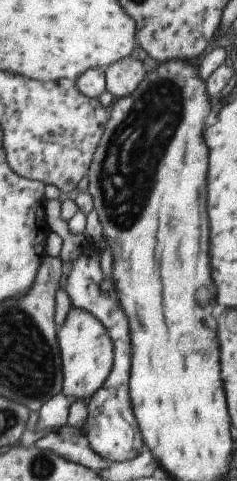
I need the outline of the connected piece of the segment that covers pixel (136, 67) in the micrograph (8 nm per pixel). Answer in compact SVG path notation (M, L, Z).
M130 56L116 60L103 68L105 90L116 98L130 96L136 90L136 86L144 80L144 74L146 72L140 60Z

